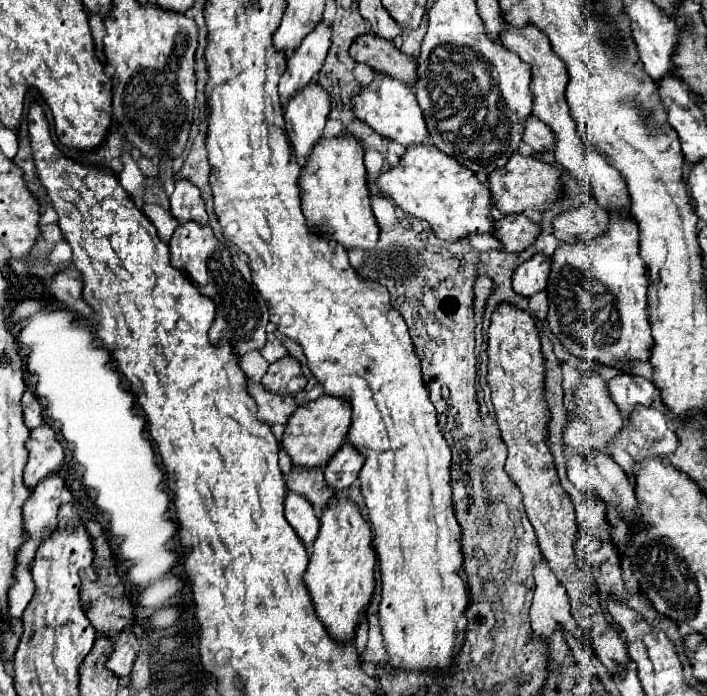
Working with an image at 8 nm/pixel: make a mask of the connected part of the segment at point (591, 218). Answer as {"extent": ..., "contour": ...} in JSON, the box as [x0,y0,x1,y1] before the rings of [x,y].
{"extent":[553,201,607,243],"contour":[[[589,201],[587,205],[559,215],[553,223],[555,237],[563,243],[591,243],[607,233],[607,213]]]}

